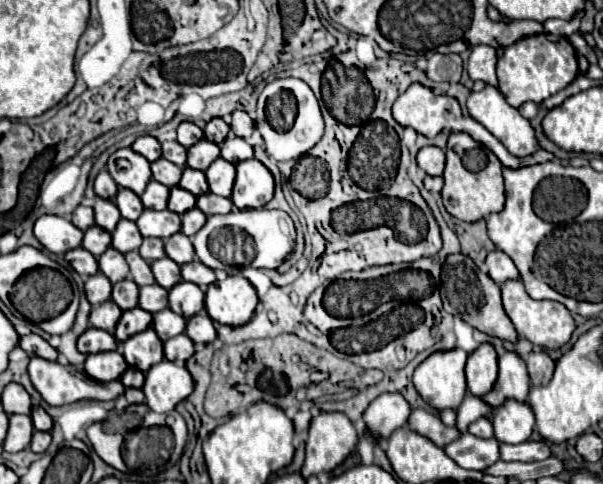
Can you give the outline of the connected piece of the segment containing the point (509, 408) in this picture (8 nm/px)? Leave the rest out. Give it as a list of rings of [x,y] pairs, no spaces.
[[[505,400],[503,406],[495,410],[493,426],[495,426],[495,438],[499,442],[521,444],[529,440],[533,432],[535,414],[527,402]]]

